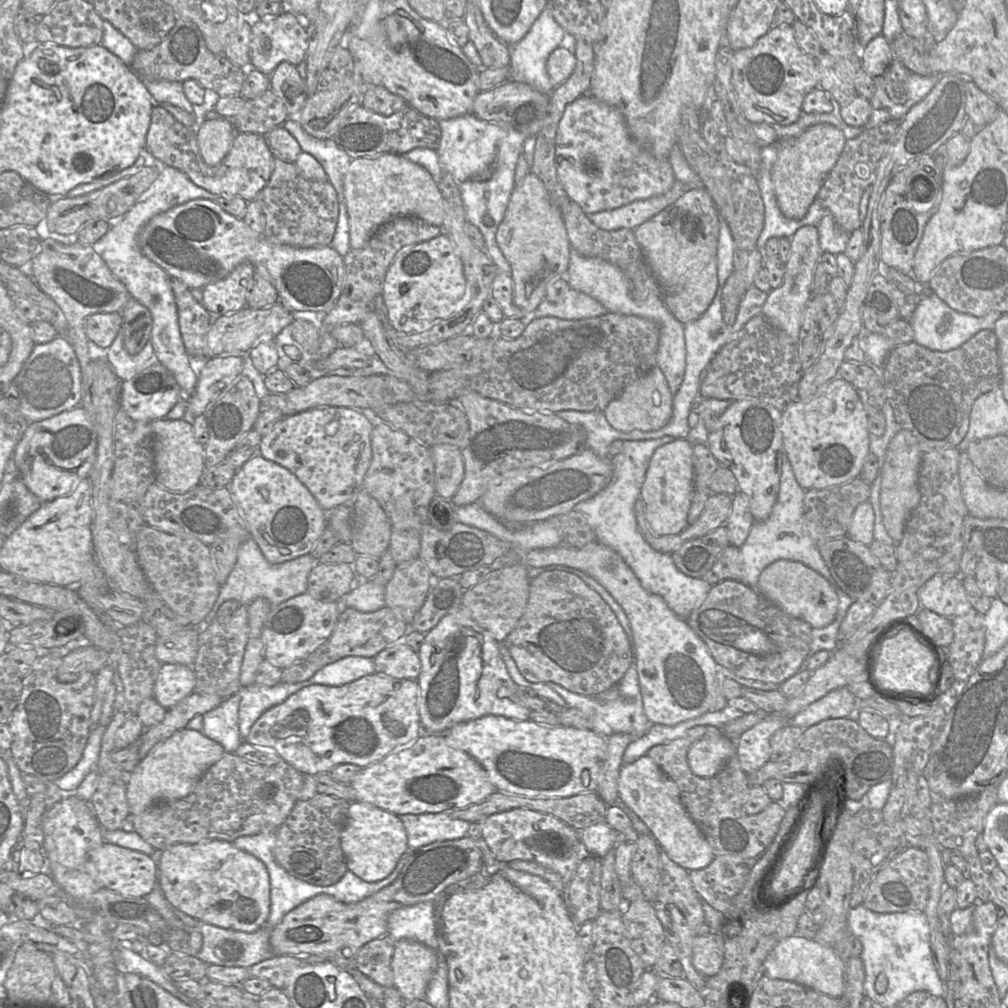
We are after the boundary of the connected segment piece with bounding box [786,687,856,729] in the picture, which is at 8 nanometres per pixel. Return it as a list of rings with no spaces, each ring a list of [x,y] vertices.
[[[847,687],[838,688],[788,718],[786,726],[806,729],[825,719],[848,718],[856,708],[856,698]]]

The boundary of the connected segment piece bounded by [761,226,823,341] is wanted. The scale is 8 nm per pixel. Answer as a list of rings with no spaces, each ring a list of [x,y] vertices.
[[[803,226],[799,228],[790,238],[790,256],[786,262],[783,282],[779,287],[772,289],[768,293],[768,297],[762,307],[761,315],[793,340],[799,341],[801,338],[804,309],[808,300],[812,297],[813,272],[819,263],[822,253],[819,246],[817,227]]]

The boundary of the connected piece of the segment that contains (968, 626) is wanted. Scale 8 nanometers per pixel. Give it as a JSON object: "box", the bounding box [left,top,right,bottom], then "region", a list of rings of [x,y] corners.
{"box":[945,608,985,682],"region":[[[974,608],[951,618],[954,637],[945,649],[955,680],[967,682],[983,659],[985,629],[983,615]]]}

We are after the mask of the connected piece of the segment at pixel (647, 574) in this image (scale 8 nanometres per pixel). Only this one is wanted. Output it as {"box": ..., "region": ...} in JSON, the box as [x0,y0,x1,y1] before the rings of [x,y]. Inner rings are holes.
{"box":[574,436,713,619],"region":[[[664,436],[656,439],[624,441],[621,451],[609,458],[613,467],[609,484],[593,497],[576,504],[574,509],[587,519],[596,534],[597,541],[612,548],[622,557],[644,589],[660,596],[676,615],[686,619],[693,610],[701,606],[713,585],[702,578],[683,574],[675,566],[671,554],[654,550],[642,536],[635,515],[635,503],[654,451],[675,439],[672,436]]]}

